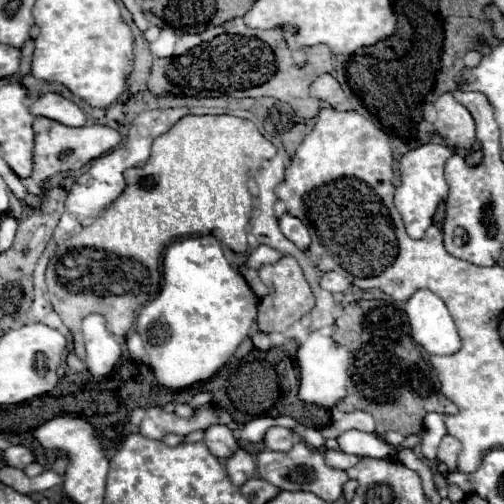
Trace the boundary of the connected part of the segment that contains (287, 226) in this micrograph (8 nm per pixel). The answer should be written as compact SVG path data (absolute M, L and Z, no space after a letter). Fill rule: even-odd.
M284 213L280 219L278 219L278 223L280 223L280 231L292 241L292 243L296 243L300 249L308 249L308 243L310 243L310 233L308 233L308 229L306 229L306 225L298 219L298 217L294 217L294 215L290 215L290 213Z

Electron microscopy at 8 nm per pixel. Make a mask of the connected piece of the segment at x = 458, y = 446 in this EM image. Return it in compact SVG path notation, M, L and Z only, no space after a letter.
M444 435L442 443L438 447L438 461L446 463L448 471L456 471L458 469L460 451L462 451L462 443L452 435Z

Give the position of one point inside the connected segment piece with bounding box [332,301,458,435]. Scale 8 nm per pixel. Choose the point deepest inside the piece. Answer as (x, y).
(392, 380)

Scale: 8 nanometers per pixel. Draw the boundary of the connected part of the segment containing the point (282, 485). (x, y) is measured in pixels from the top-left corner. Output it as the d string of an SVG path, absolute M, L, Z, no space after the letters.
M304 441L294 443L294 447L290 451L270 451L270 449L260 451L258 453L258 475L278 489L310 491L310 493L322 497L326 503L334 503L336 499L340 499L342 487L350 479L346 471L326 465L324 453L320 449L310 447Z

